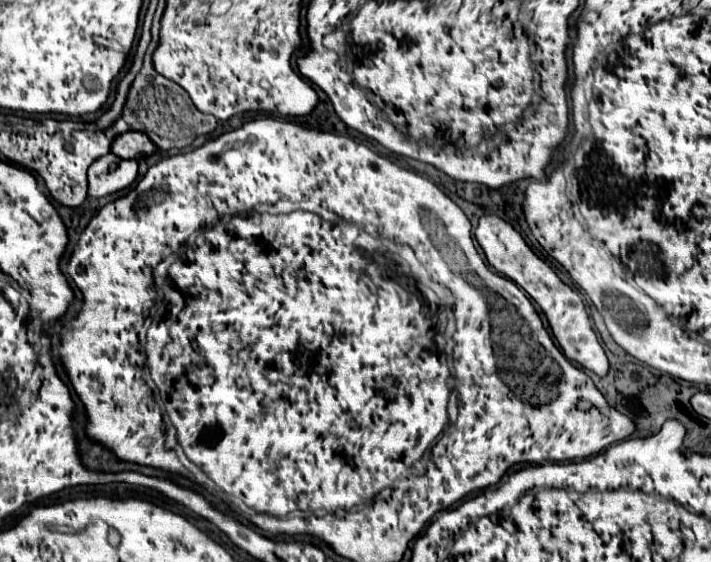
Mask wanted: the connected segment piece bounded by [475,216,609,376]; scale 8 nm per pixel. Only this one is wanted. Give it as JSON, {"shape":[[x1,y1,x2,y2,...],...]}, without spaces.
{"shape":[[481,216,479,226,475,230,475,238,477,238,479,246,483,248,487,262,499,274,513,280,519,288,523,288,525,294,541,306,563,354,569,360,579,362,583,368,589,368,591,372,595,372,599,376,605,376,609,362,607,362,603,346,597,340,597,334,591,326,591,318,585,312,585,306,583,306,583,300,579,298,579,294,575,290,571,290,567,284,563,284,559,280,559,276,553,272,553,268,535,256,535,252,525,244,521,234,517,230,513,230,513,226,505,220,501,220,499,216]]}

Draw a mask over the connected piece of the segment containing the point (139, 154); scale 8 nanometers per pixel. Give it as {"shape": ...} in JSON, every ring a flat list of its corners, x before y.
{"shape":[[123,132,111,144,111,154,117,154,121,158,135,158,135,160,145,158,155,150,157,148,153,146,153,142,141,132]]}

